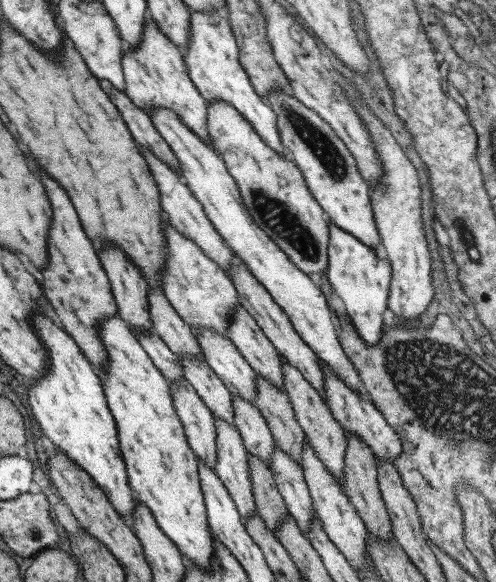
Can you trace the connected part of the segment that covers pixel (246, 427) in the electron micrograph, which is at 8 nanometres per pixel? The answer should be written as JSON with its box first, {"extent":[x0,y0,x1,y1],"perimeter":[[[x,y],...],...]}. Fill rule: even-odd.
{"extent":[233,395,275,467],"perimeter":[[[233,395],[233,423],[248,452],[265,461],[269,467],[275,441],[261,411],[252,402]]]}

